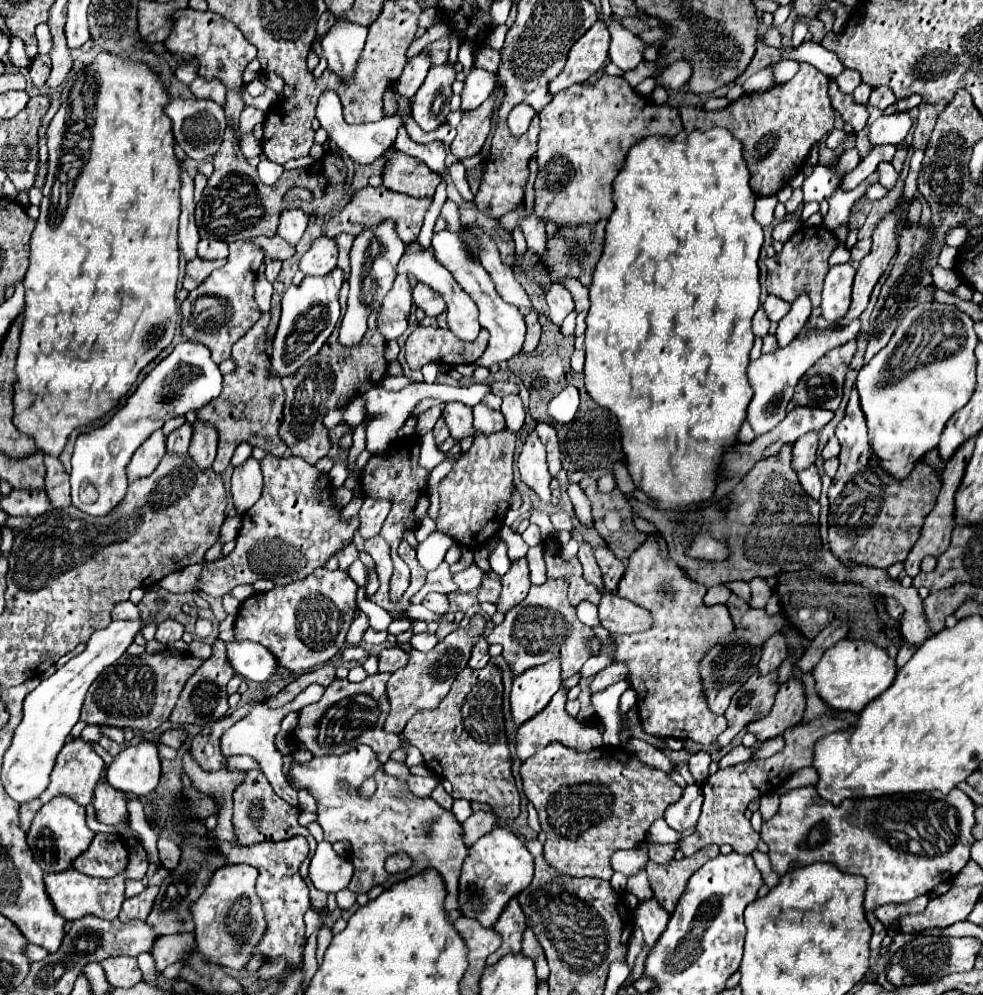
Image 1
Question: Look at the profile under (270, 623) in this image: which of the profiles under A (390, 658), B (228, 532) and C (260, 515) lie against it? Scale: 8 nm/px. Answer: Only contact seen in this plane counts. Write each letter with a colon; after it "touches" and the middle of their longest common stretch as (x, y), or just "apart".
A: apart
B: apart
C: touches (300, 578)

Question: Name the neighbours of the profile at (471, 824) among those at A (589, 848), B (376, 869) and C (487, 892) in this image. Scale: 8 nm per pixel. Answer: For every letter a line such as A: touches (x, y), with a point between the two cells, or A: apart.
A: apart
B: touches (463, 835)
C: touches (484, 834)

